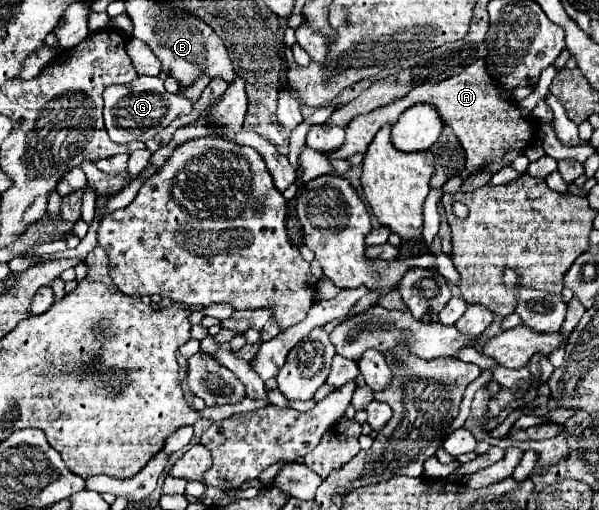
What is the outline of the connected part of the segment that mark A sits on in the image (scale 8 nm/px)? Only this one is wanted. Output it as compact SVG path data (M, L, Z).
M477 60L475 64L467 66L461 74L457 74L453 78L447 78L447 80L437 82L437 84L415 86L405 98L401 98L401 100L397 100L397 102L393 102L393 104L385 106L385 108L379 108L379 110L375 110L371 114L355 118L345 128L345 132L347 132L345 144L337 152L331 152L327 156L333 160L333 158L349 158L349 156L353 156L357 152L365 154L367 146L371 144L373 136L377 134L377 130L381 126L385 126L385 124L393 126L401 112L405 112L407 108L411 108L411 106L415 106L419 102L433 104L439 110L443 122L453 128L455 136L459 138L459 142L463 144L463 148L467 152L467 170L469 172L475 172L483 164L501 160L511 150L523 150L529 144L529 140L533 142L533 138L535 138L533 124L527 118L521 116L519 106L513 106L511 102L507 102L501 96L499 88L491 82L491 76L485 70L485 62Z

